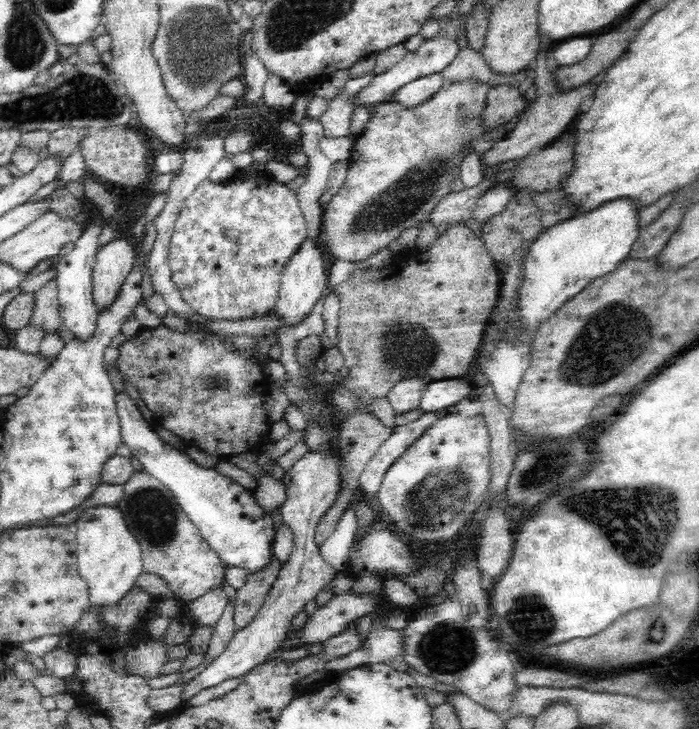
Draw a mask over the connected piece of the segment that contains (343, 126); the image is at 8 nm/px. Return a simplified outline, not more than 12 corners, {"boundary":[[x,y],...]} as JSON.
{"boundary":[[346,88],[319,117],[326,138],[348,136],[354,110]]}

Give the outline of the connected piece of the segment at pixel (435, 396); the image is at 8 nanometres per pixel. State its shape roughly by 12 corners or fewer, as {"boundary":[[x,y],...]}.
{"boundary":[[463,377],[429,381],[422,413],[443,412],[470,398],[475,381]]}

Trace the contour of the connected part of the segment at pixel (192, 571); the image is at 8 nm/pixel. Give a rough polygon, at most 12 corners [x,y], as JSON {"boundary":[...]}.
{"boundary":[[135,471],[117,507],[144,573],[184,602],[225,564],[162,482]]}

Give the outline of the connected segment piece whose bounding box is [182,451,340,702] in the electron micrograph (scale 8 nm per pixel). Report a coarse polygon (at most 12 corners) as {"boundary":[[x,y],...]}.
{"boundary":[[337,452],[294,464],[278,509],[292,554],[254,620],[186,683],[182,702],[243,677],[339,573],[313,539],[339,498]]}

